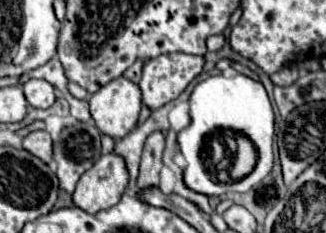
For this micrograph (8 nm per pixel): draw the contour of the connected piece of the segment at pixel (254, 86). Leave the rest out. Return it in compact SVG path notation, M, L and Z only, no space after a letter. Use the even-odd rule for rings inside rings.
M211 75L195 85L195 89L189 97L189 105L191 105L191 123L189 123L189 127L185 127L183 131L177 133L177 143L187 161L187 167L183 169L183 181L191 191L207 195L207 197L221 197L229 191L247 193L253 185L257 185L261 179L265 179L271 173L274 166L275 115L261 81L255 81L247 75L235 75L235 77ZM217 129L231 129L231 131L243 133L255 143L259 157L257 157L257 165L251 171L251 175L247 175L239 181L233 181L233 183L219 183L219 181L211 179L211 173L207 171L207 163L203 161L201 151L203 151L203 139L209 137Z

